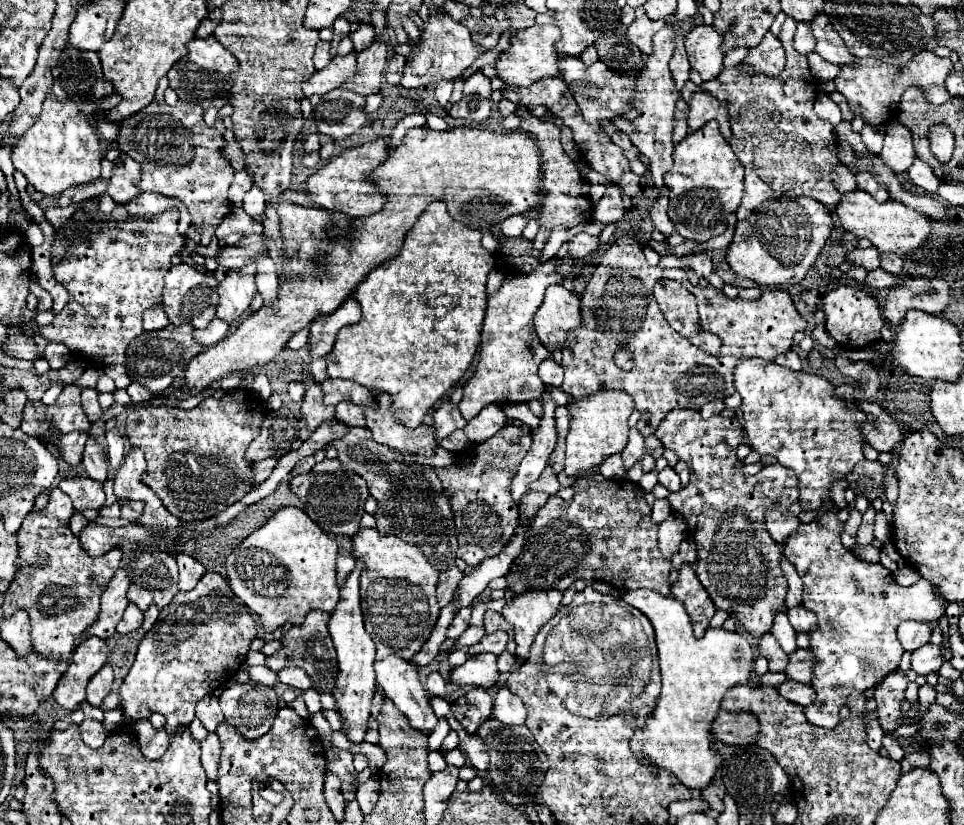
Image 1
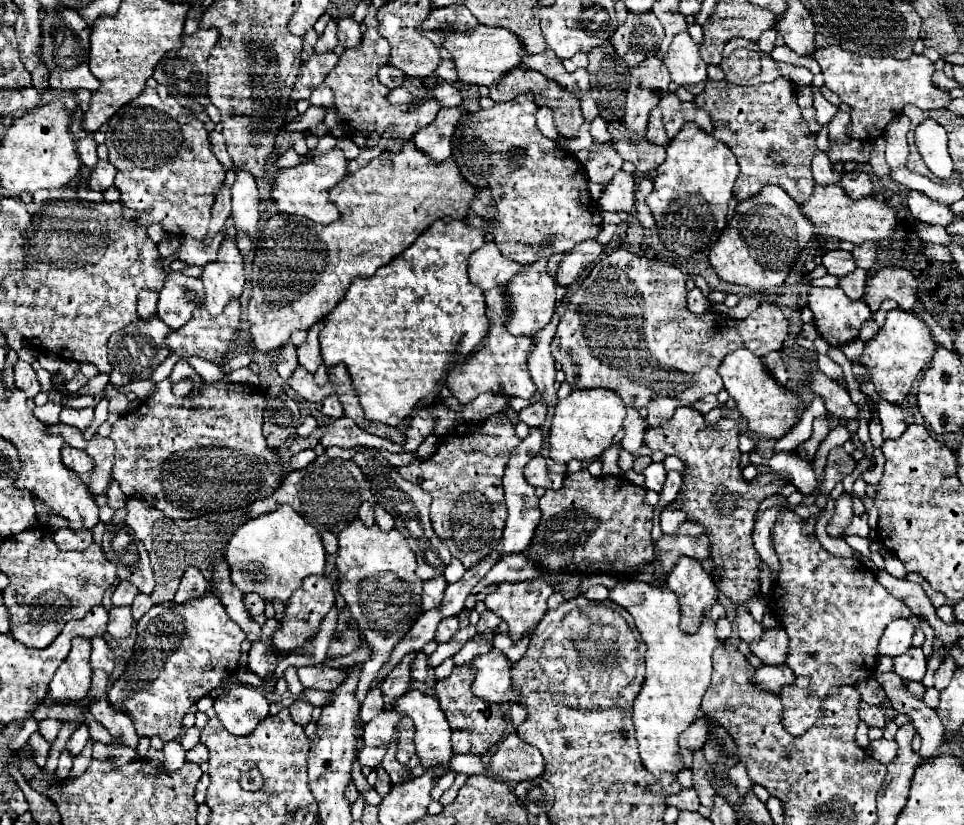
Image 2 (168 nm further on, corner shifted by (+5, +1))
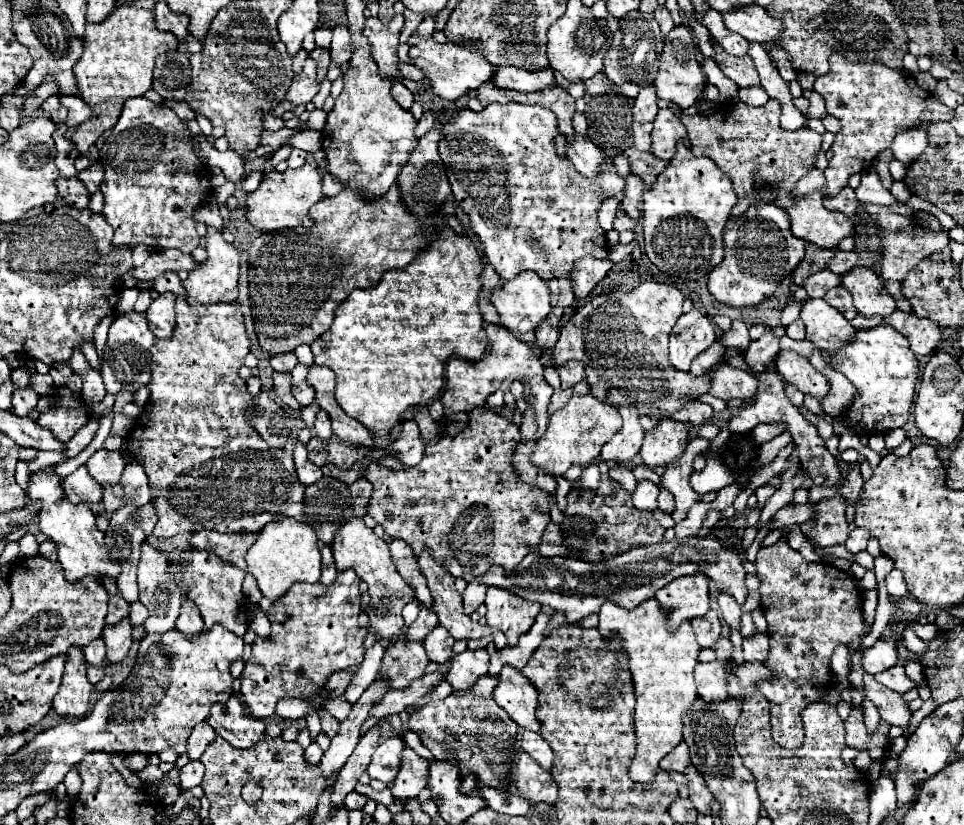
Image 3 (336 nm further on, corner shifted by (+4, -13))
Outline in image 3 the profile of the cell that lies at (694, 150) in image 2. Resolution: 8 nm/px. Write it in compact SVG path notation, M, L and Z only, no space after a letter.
M683 141L677 143L675 157L665 165L657 175L653 187L643 195L643 235L645 235L645 253L651 263L663 273L675 275L679 279L701 279L713 267L723 261L723 227L729 219L737 195L727 173L723 173L715 161L707 157L695 157Z

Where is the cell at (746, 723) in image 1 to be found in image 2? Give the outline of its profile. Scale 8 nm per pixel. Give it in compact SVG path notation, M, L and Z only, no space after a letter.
M696 719L680 737L678 737L678 745L684 747L684 749L702 749L706 737L708 737L708 731L710 731L710 725L704 721L704 719Z

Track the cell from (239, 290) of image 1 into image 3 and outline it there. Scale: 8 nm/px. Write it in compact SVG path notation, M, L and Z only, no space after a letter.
M207 227L207 259L189 273L189 277L183 281L185 287L185 299L187 303L197 309L197 307L209 307L213 303L233 303L237 299L237 277L239 277L239 251L227 243L221 233L213 227Z

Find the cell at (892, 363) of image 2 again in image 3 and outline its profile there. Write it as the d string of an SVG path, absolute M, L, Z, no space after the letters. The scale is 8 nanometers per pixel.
M887 325L857 331L855 339L831 357L835 359L835 369L857 387L855 401L847 409L849 427L853 431L865 431L869 435L887 433L889 429L897 429L907 423L913 403L913 389L919 379L919 361L909 349L905 335Z

